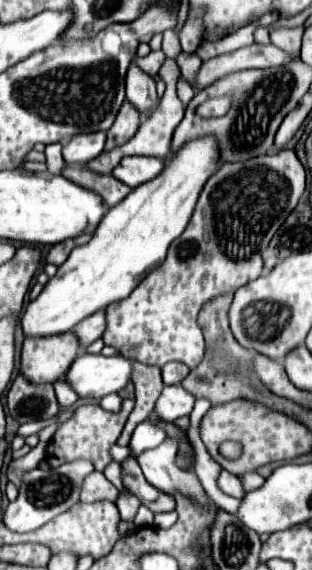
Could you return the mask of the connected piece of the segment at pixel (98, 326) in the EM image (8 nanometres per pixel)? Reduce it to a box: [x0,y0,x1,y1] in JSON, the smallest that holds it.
[73,311,105,349]

